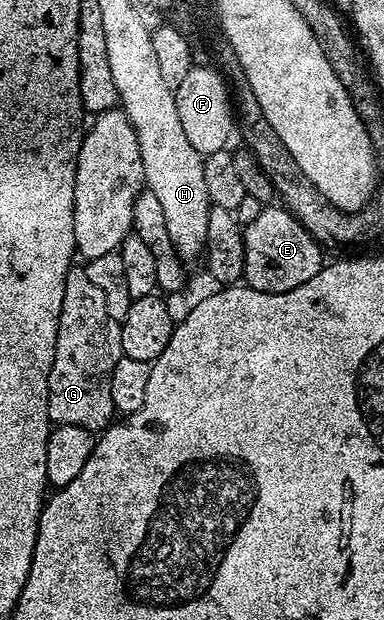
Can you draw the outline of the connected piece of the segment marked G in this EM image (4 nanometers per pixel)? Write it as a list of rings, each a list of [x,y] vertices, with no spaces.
[[[70,267],[63,287],[63,307],[57,320],[55,359],[51,363],[49,376],[47,407],[50,422],[57,425],[75,425],[90,431],[104,430],[115,417],[111,403],[111,371],[115,371],[115,363],[119,363],[122,355],[121,322],[107,315],[107,299],[103,299],[103,291],[99,291],[99,287],[95,287],[95,283],[87,279],[84,268]]]

